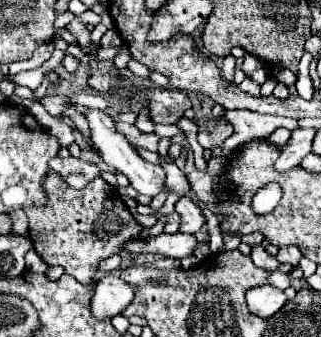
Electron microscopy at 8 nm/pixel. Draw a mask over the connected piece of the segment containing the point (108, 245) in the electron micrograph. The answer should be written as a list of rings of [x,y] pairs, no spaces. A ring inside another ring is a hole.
[[[49,171],[43,187],[49,197],[47,205],[25,209],[33,249],[47,265],[61,265],[65,273],[73,275],[79,283],[93,287],[93,275],[97,273],[99,261],[117,253],[123,241],[133,239],[133,235],[141,235],[143,227],[129,213],[117,189],[105,183],[101,177],[95,177],[85,189],[77,191]]]

